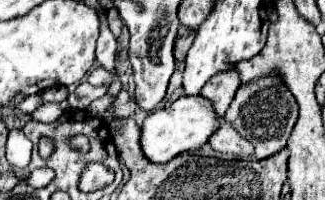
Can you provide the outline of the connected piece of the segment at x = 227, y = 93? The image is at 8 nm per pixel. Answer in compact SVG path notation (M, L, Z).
M230 67L230 71L222 71L218 75L214 75L210 79L210 83L206 83L200 91L200 95L204 95L206 99L210 99L214 103L214 109L218 113L218 117L224 117L228 105L234 99L236 89L240 87L240 79L238 79L238 71L236 67Z

